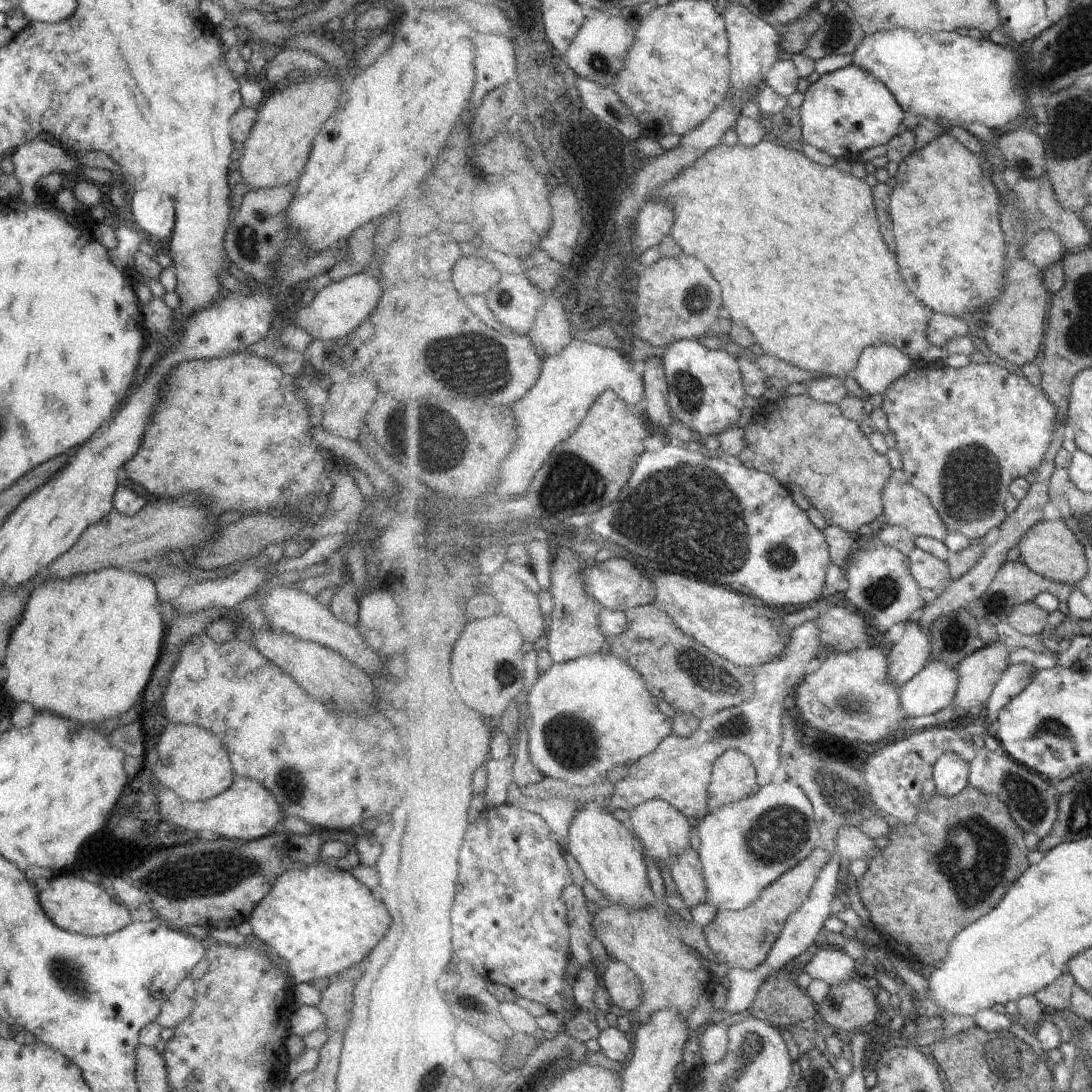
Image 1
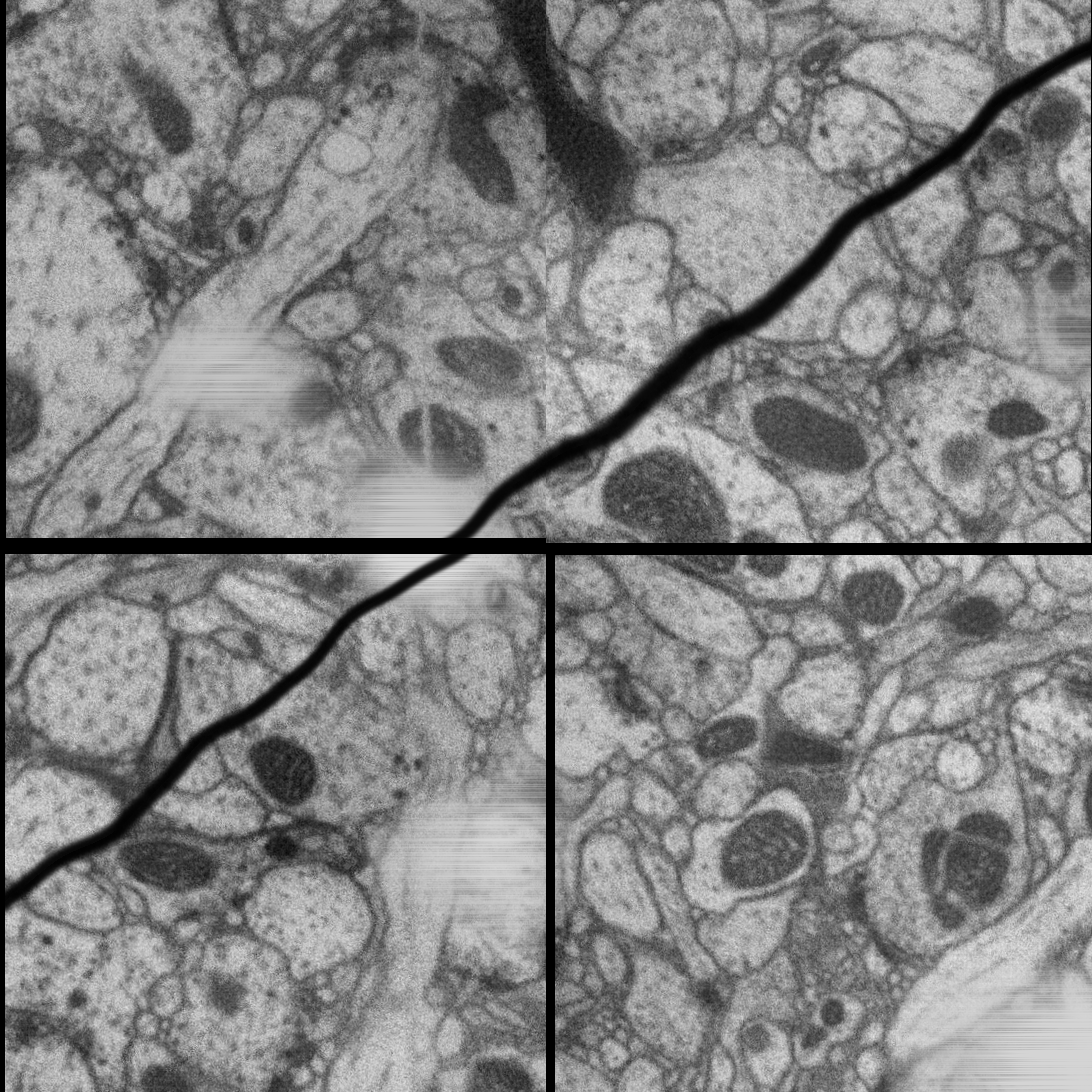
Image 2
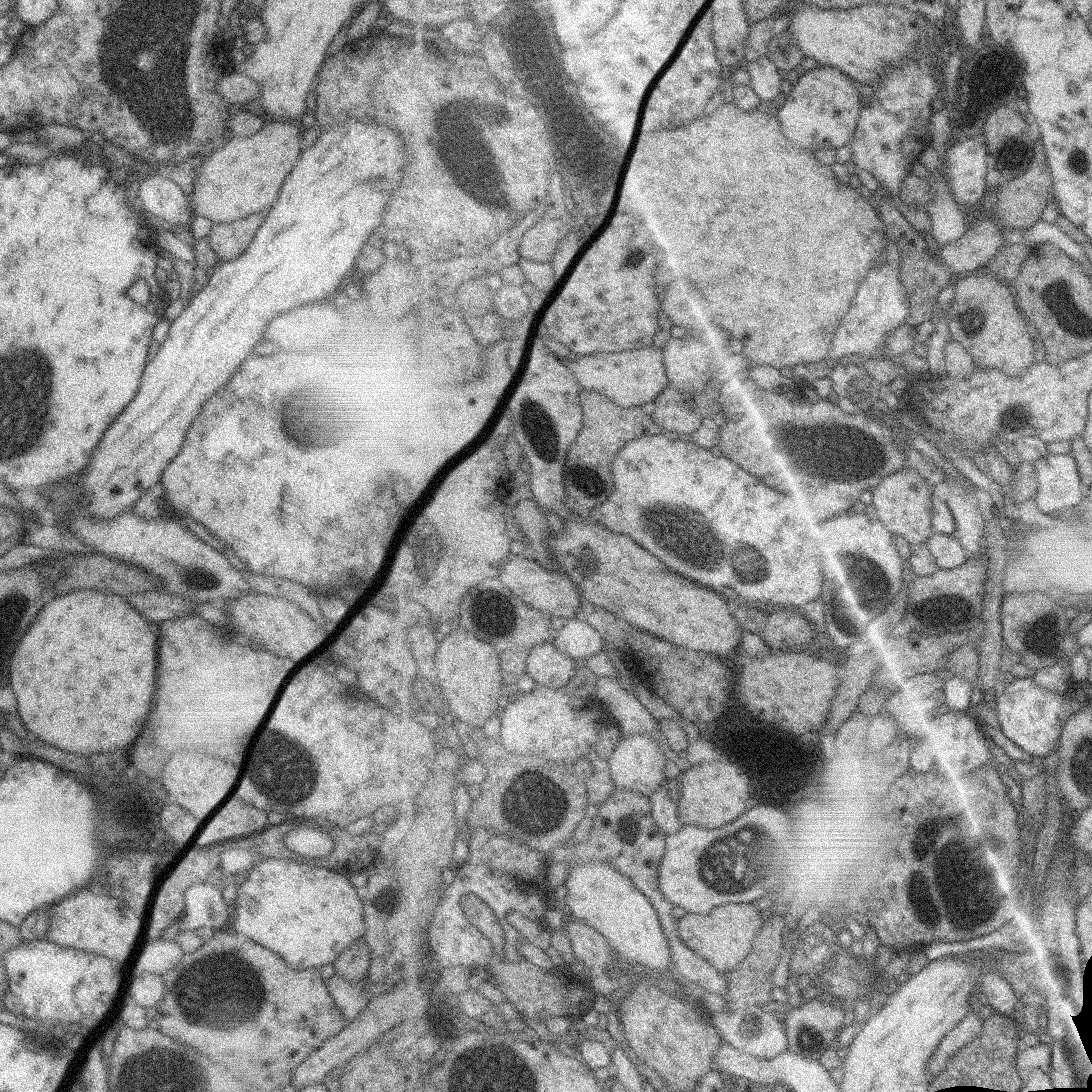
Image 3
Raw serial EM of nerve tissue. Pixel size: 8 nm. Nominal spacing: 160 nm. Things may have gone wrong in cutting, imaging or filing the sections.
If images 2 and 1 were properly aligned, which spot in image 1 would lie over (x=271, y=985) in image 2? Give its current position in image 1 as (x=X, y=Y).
(x=271, y=984)

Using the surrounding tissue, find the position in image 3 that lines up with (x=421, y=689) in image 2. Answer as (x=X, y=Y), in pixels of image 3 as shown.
(x=416, y=691)

